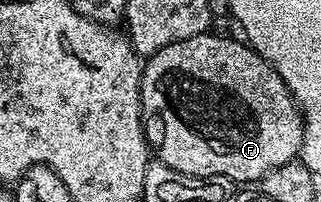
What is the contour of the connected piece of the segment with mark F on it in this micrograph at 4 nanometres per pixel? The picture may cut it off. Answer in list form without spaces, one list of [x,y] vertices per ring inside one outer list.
[[[211,31],[162,46],[143,61],[140,117],[148,147],[159,163],[187,176],[228,180],[263,180],[270,170],[293,163],[304,141],[304,115],[282,78],[243,39],[212,36]]]

